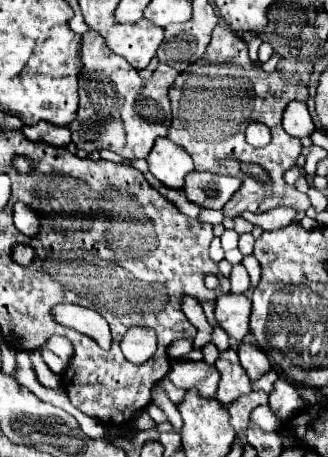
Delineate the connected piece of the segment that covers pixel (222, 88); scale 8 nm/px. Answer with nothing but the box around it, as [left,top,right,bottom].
[167,26,311,218]

